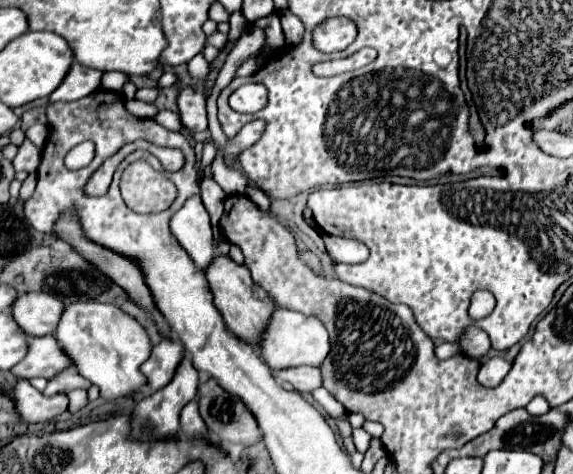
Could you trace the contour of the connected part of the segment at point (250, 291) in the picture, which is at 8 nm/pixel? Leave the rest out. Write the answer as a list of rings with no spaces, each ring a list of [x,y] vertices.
[[[215,255],[213,263],[207,269],[207,281],[211,287],[211,293],[215,297],[215,305],[221,311],[225,325],[231,333],[235,333],[239,339],[243,339],[249,345],[259,345],[265,327],[269,325],[269,319],[273,317],[273,311],[277,309],[277,305],[273,303],[271,295],[267,291],[263,291],[257,283],[253,285],[251,273],[247,267],[233,263],[229,257],[223,255]]]

